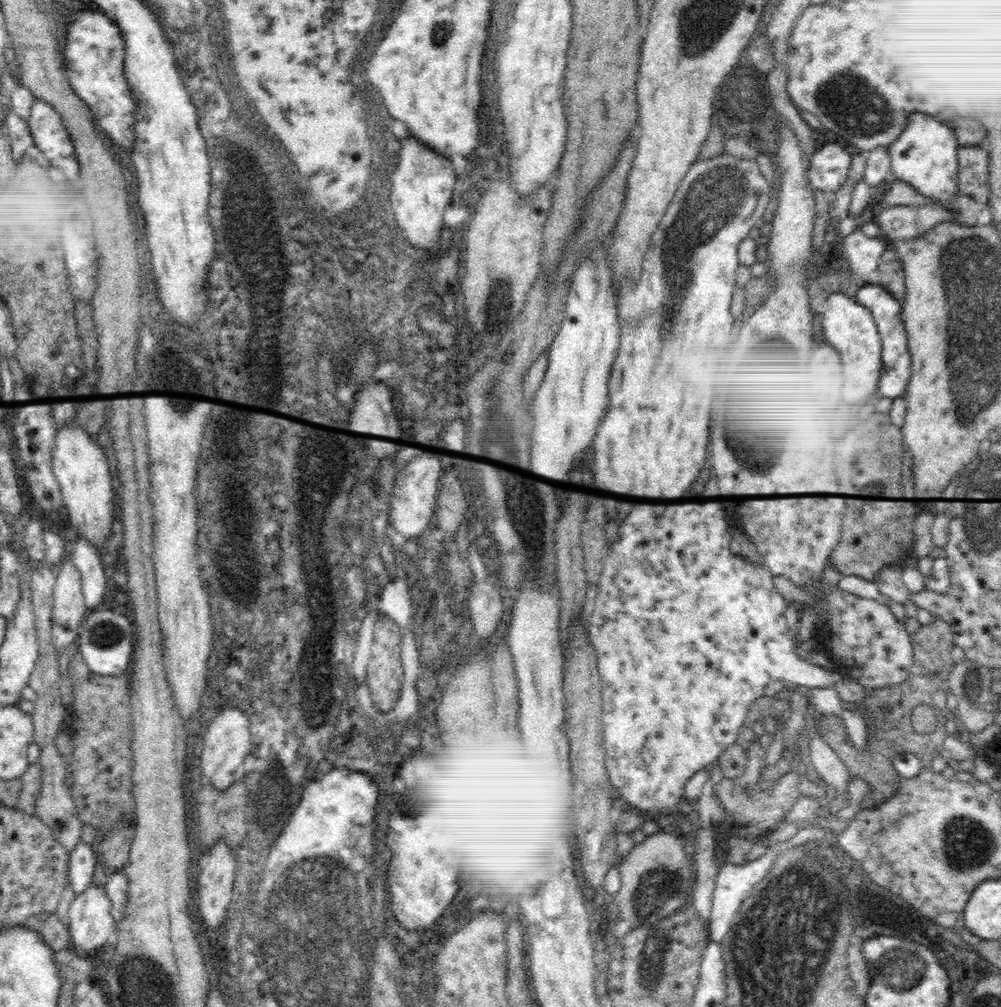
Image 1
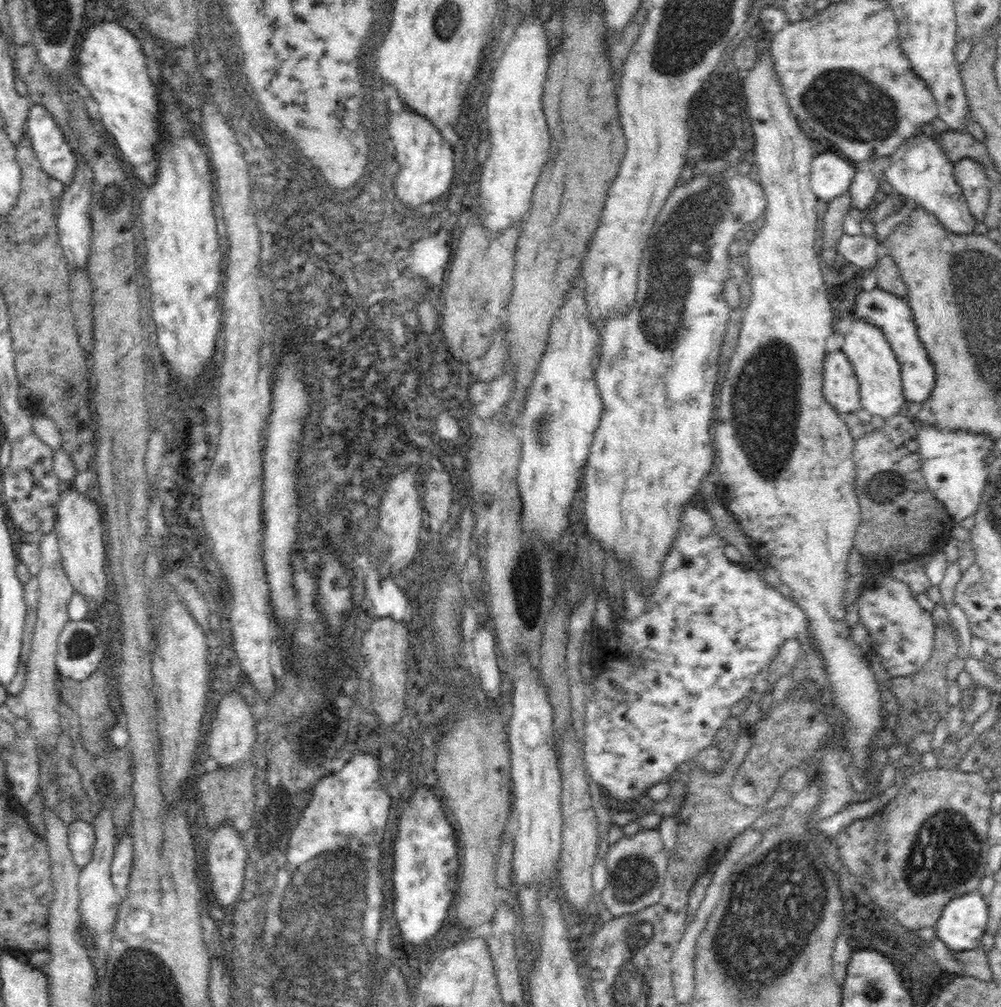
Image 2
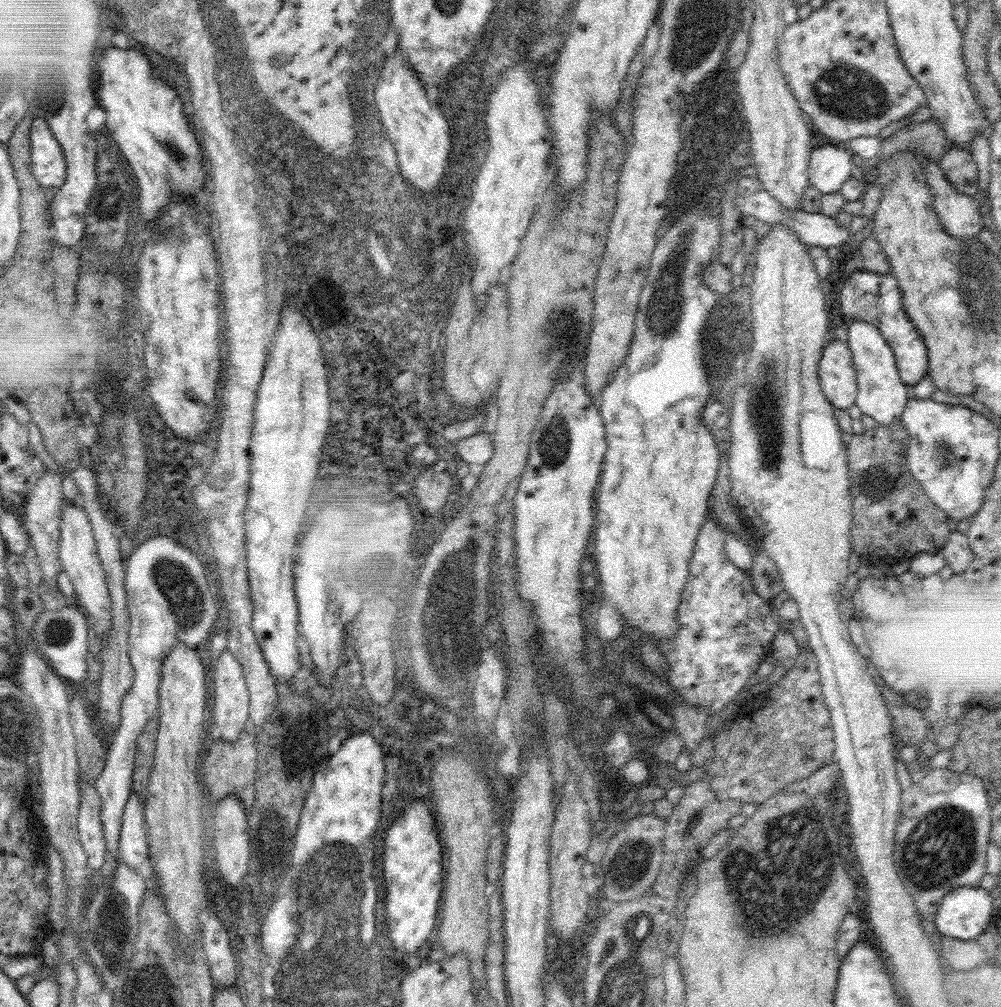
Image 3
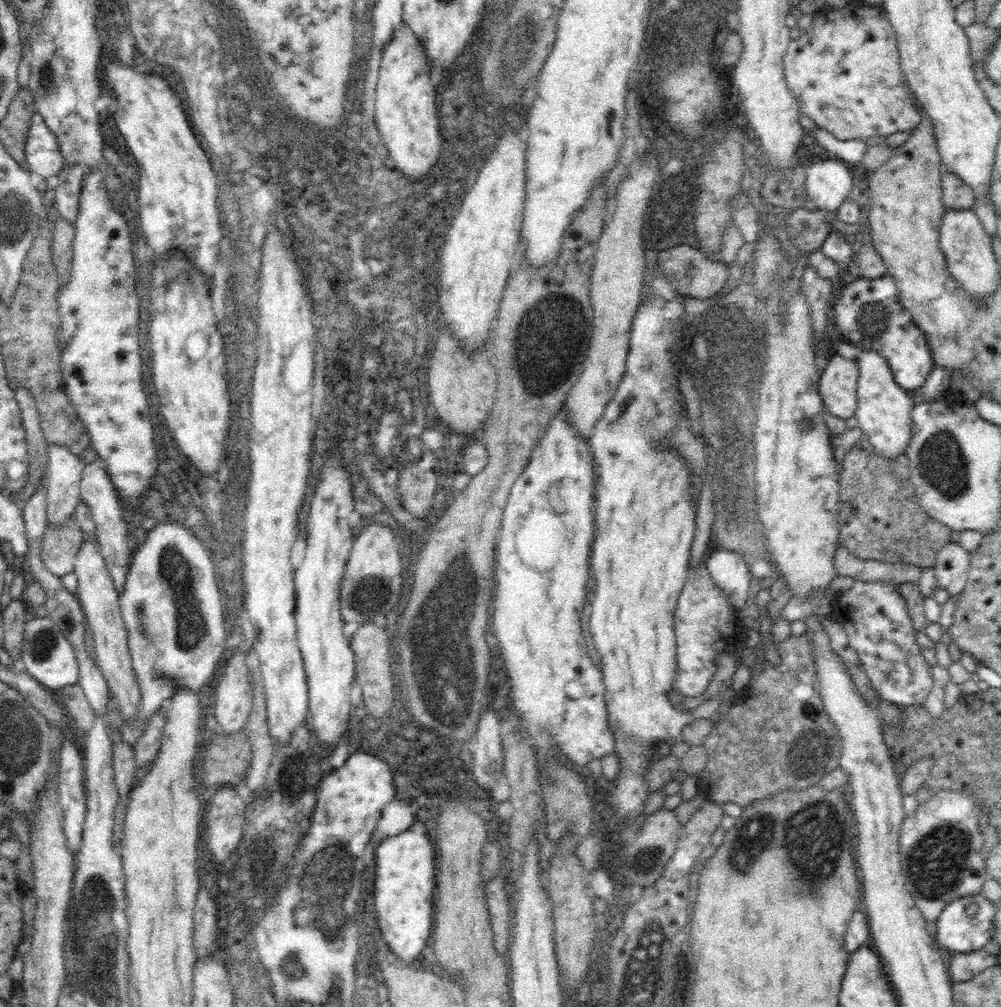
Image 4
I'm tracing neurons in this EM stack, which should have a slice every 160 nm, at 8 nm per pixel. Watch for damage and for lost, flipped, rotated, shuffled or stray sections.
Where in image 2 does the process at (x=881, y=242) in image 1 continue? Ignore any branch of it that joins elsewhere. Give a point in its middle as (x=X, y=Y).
(x=862, y=251)

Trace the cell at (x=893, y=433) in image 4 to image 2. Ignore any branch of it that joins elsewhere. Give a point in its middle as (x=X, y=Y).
(x=879, y=373)

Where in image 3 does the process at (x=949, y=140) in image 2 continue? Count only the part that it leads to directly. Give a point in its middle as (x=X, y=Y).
(x=929, y=138)

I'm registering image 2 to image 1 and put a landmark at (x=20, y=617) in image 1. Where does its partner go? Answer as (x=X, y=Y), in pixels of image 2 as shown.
(x=7, y=625)

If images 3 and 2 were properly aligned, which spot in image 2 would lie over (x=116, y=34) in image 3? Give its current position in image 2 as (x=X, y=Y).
(x=115, y=28)

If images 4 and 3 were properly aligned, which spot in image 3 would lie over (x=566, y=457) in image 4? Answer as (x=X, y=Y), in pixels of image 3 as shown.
(x=571, y=453)

